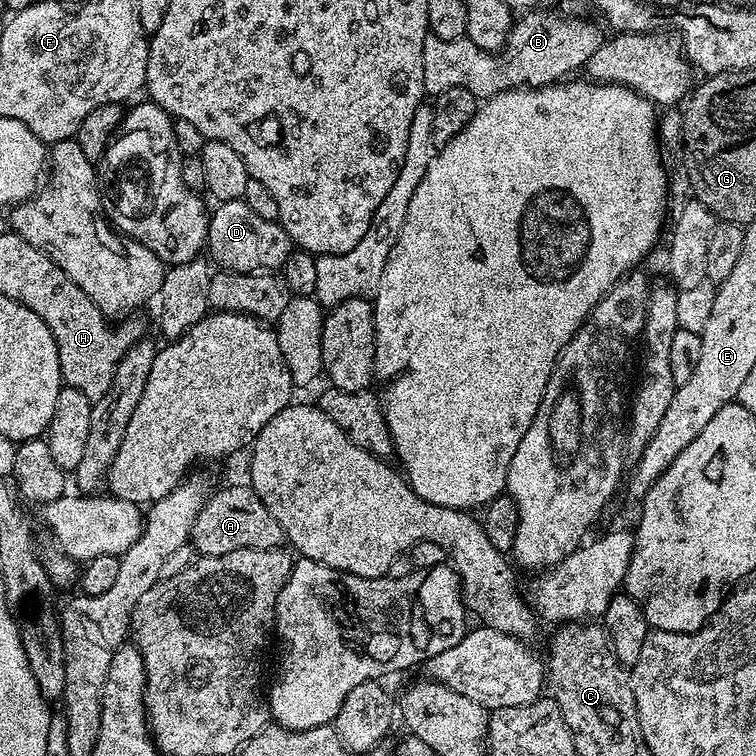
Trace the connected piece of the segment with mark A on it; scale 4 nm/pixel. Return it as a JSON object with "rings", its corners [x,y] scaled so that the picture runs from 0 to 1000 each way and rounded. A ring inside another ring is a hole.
{"rings":[[[327,639],[302,640],[279,652],[254,697],[251,718],[265,735],[292,735],[310,728],[369,725],[378,710],[368,685],[352,675],[347,659]]]}

